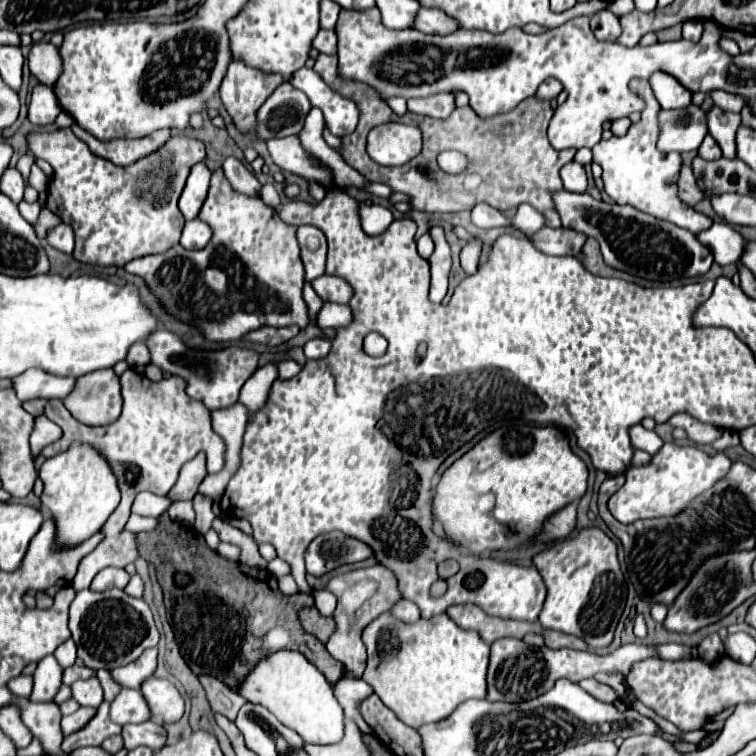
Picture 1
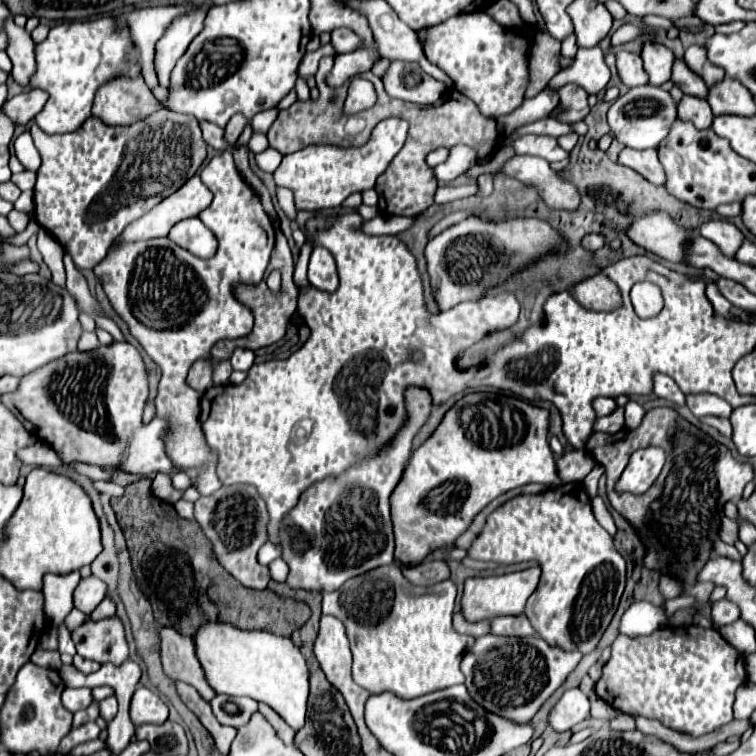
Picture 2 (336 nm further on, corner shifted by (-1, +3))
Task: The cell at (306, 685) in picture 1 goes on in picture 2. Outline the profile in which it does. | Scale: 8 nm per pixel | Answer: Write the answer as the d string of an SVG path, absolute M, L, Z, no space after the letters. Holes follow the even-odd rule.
M204 622L194 634L194 646L206 682L214 692L250 696L258 702L266 702L290 728L302 728L308 700L308 668L304 656L290 638L264 630L240 630L228 622Z

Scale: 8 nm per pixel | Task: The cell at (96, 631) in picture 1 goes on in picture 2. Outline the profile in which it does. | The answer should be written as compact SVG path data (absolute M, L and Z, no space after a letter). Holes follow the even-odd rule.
M116 616L100 622L86 620L80 628L72 632L72 640L76 644L76 652L82 658L100 664L122 664L128 658L124 626Z

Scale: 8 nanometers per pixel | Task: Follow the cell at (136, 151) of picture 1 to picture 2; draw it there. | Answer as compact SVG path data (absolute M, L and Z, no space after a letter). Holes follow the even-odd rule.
M114 78L94 96L92 114L104 124L132 124L160 108L144 78Z

